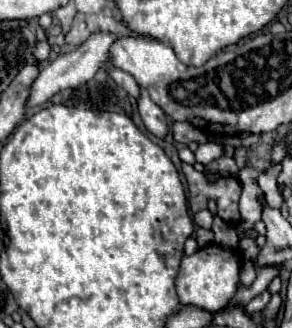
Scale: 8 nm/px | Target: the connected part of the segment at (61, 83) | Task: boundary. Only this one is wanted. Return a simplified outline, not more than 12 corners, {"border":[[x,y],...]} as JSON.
{"border":[[112,32],[42,66],[28,106],[78,88],[110,62]]}

